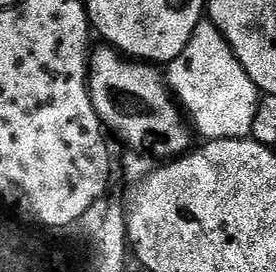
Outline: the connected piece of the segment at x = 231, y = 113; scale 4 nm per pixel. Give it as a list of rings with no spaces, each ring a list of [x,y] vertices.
[[[211,22],[195,26],[195,34],[183,54],[167,66],[167,83],[192,131],[206,141],[244,140],[252,137],[259,103],[257,84],[243,70],[227,38]]]

